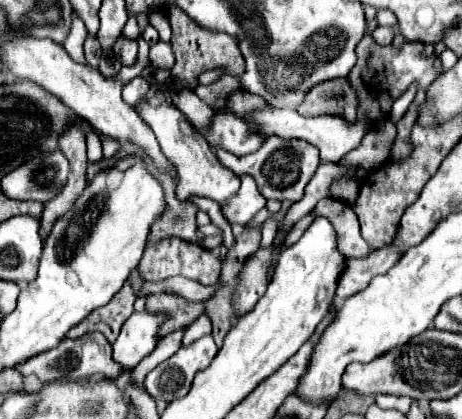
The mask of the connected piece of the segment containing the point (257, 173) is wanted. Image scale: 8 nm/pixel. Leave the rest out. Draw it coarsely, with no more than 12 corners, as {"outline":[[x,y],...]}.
{"outline":[[270,136],[248,156],[214,148],[264,198],[300,200],[318,148]]}

